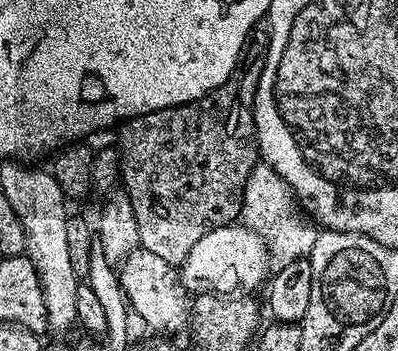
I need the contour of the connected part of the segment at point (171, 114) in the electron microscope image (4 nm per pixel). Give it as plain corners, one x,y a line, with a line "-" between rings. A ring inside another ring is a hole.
269,30
260,31
242,48
234,71
217,89
191,103
153,111
121,124
122,132
116,142
120,152
120,183
136,213
138,242
142,249
156,253
161,260
173,265
180,265
188,258
192,245
196,245
204,233
217,227
229,227
241,216
248,173
260,162
254,133
254,94
270,41

